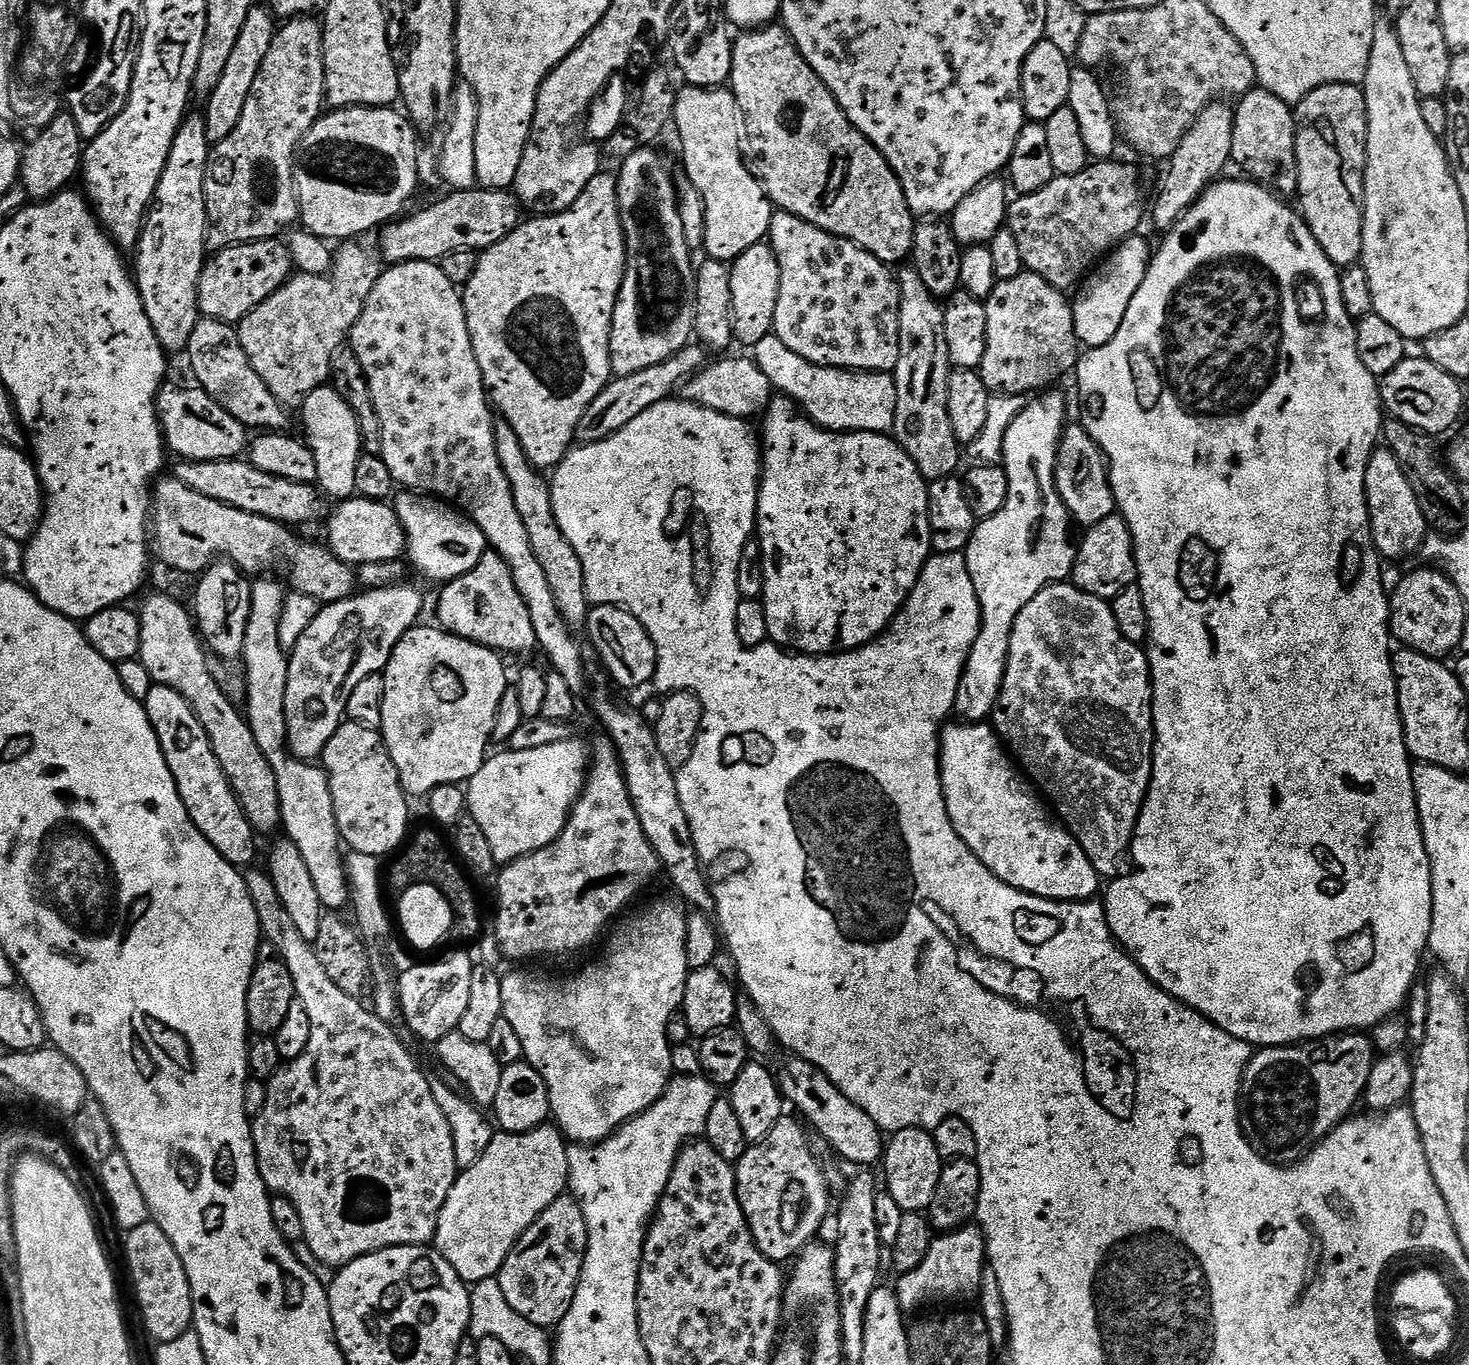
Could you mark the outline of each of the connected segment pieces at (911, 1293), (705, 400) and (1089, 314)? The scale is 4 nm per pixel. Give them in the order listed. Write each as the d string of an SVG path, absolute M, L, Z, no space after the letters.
M976 1226L957 1228L955 1232L945 1232L933 1239L926 1254L926 1262L918 1270L903 1273L894 1284L894 1291L901 1308L912 1314L923 1304L936 1304L939 1300L960 1300L963 1296L975 1297L980 1290L980 1279L986 1267L984 1234Z
M732 354L723 358L716 358L698 374L694 374L685 384L678 389L681 401L697 404L706 410L714 410L718 414L733 416L739 420L751 421L752 416L759 417L768 409L768 403L772 401L774 389L770 378L758 370L755 360L735 360Z
M1137 234L1125 239L1104 258L1096 271L1081 283L1077 291L1079 294L1072 302L1072 313L1075 336L1083 347L1089 349L1105 345L1118 332L1129 310L1131 299L1138 292L1139 286L1142 286L1152 257L1152 248L1149 248L1142 237L1143 235Z

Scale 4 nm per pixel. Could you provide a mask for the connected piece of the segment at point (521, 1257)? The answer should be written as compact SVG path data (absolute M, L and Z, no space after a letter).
M571 1194L559 1196L522 1234L500 1267L498 1279L506 1302L539 1328L555 1329L574 1302L576 1287L588 1249L586 1218L580 1201Z

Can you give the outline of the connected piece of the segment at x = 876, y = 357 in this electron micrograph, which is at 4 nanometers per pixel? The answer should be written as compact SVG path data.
M773 211L766 240L772 245L776 269L780 272L778 306L774 306L772 327L775 336L794 350L794 354L818 366L895 373L900 349L900 285L893 269L865 248L789 212Z

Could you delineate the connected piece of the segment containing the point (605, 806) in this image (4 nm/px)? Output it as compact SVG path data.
M601 738L596 745L591 745L584 791L576 799L576 805L573 806L572 812L568 816L562 834L558 834L558 838L554 838L554 842L550 842L550 846L518 858L514 863L503 865L499 869L494 880L496 883L496 944L500 947L501 954L508 960L540 960L543 956L568 956L571 952L580 952L583 948L590 947L600 935L602 935L601 937L605 935L604 927L655 878L656 872L658 876L660 871L660 860L654 854L654 850L646 838L646 830L642 830L642 826L638 822L638 814L634 814L634 802L630 802L630 794L624 781L624 767L620 764L616 748L611 740Z

